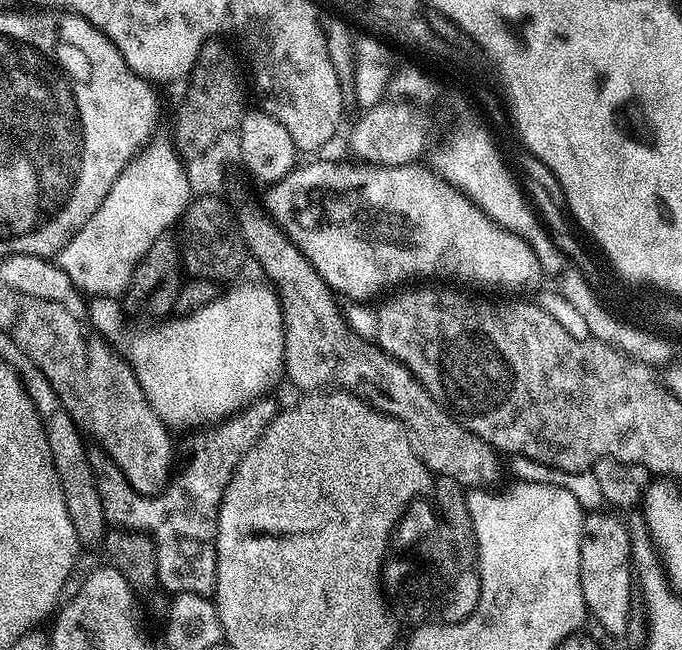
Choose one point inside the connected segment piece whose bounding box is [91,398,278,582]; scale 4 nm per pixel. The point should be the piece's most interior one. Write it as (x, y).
(182, 519)

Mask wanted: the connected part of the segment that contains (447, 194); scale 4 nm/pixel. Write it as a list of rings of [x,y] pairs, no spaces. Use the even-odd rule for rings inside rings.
[[[312,158],[309,160],[312,160],[309,162],[308,165],[303,167],[297,166],[297,168],[292,171],[290,174],[286,174],[286,178],[282,178],[280,181],[278,181],[276,184],[271,185],[267,189],[268,192],[264,196],[264,204],[262,204],[263,211],[267,212],[269,216],[272,217],[272,221],[279,226],[280,231],[284,232],[287,236],[289,236],[292,241],[294,242],[294,246],[298,246],[298,250],[302,250],[302,254],[304,257],[311,262],[311,264],[314,266],[314,270],[318,270],[318,274],[320,275],[323,280],[328,283],[328,287],[332,289],[333,292],[336,293],[337,297],[344,298],[344,296],[349,296],[347,299],[352,302],[368,302],[371,301],[371,296],[376,296],[379,294],[379,292],[387,293],[389,290],[395,289],[397,286],[404,286],[407,285],[409,282],[452,282],[448,280],[457,280],[460,284],[473,284],[476,288],[501,288],[504,292],[516,292],[519,290],[519,288],[524,288],[527,286],[527,284],[532,284],[536,280],[536,275],[541,275],[542,269],[540,267],[540,263],[538,262],[538,258],[534,254],[534,250],[529,246],[523,238],[521,238],[518,234],[514,234],[510,230],[506,230],[505,228],[498,228],[494,221],[491,220],[491,218],[480,209],[476,203],[469,197],[465,196],[463,192],[460,191],[459,188],[454,188],[449,186],[448,183],[445,182],[441,178],[441,176],[438,175],[438,173],[426,170],[424,172],[423,163],[420,162],[413,162],[411,164],[403,164],[402,166],[382,166],[381,168],[377,168],[375,164],[366,164],[363,162],[351,162],[352,164],[335,164],[332,160],[316,160],[320,158]]]

